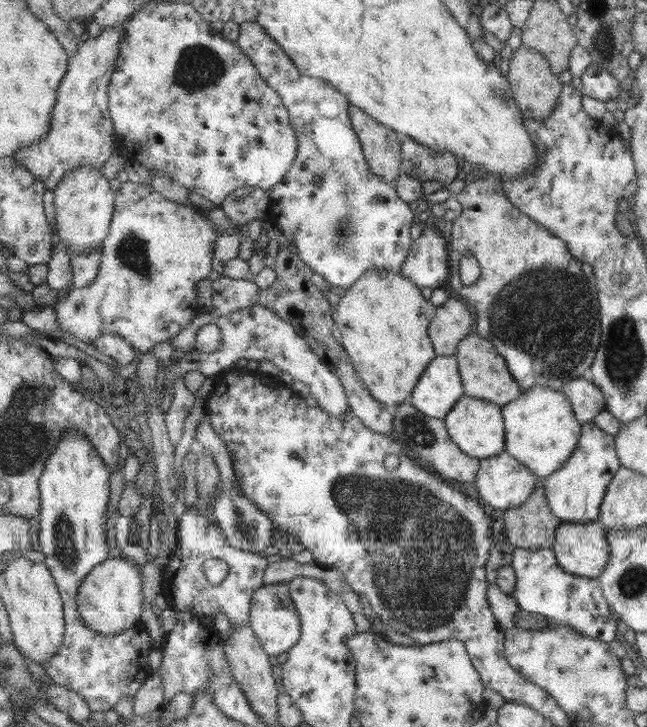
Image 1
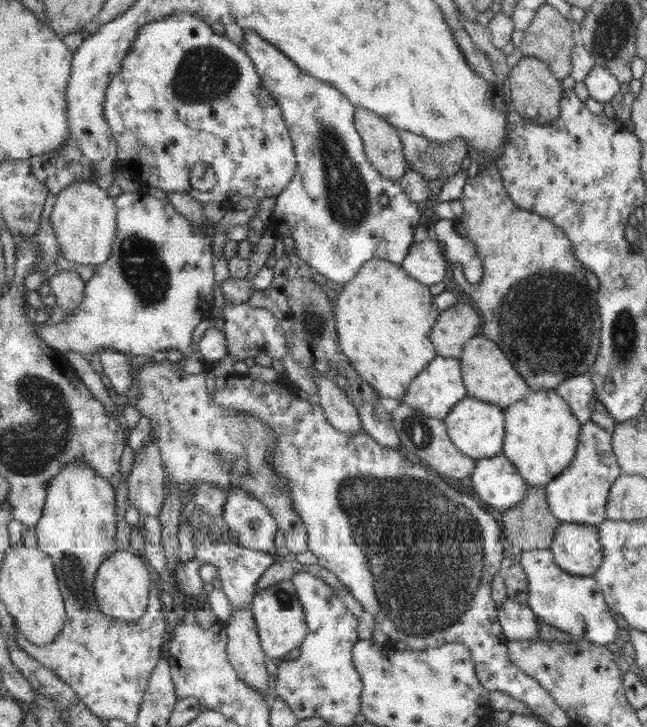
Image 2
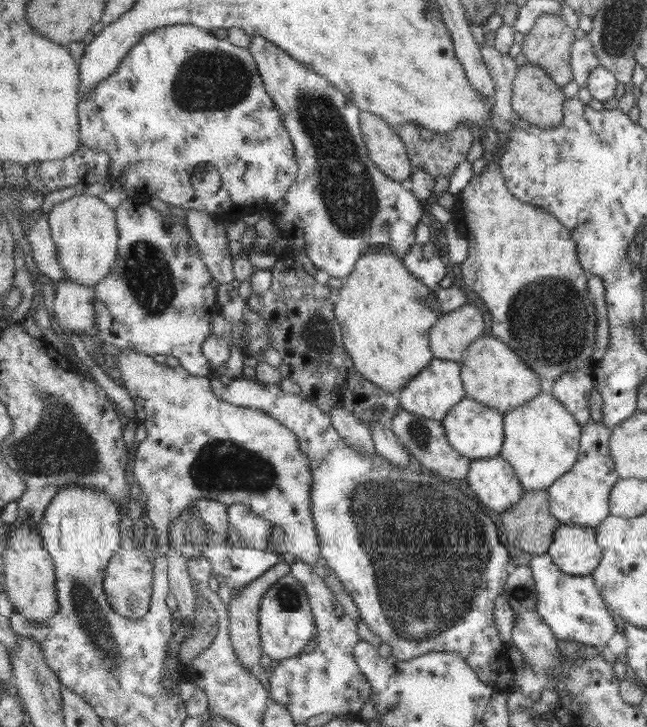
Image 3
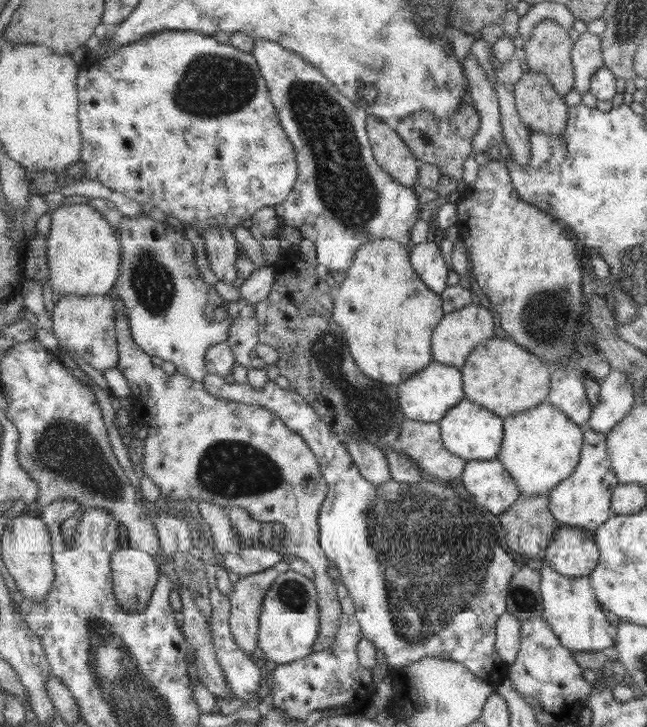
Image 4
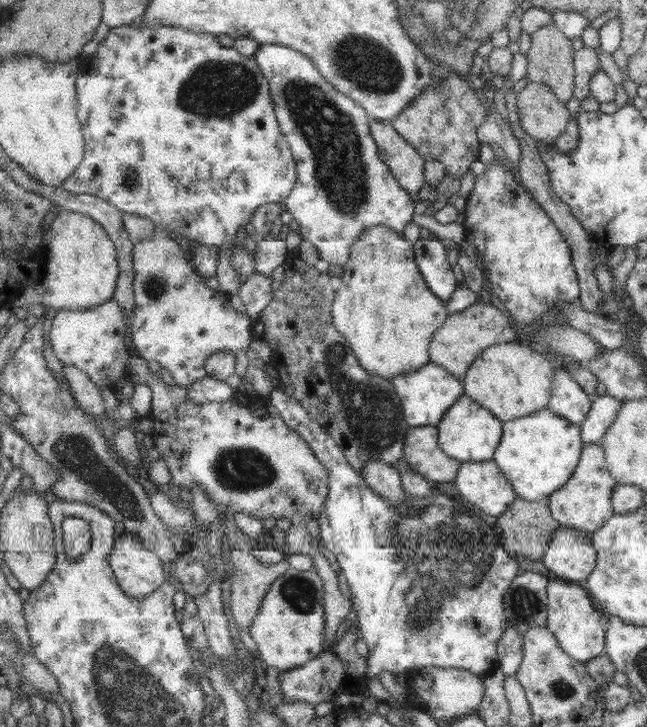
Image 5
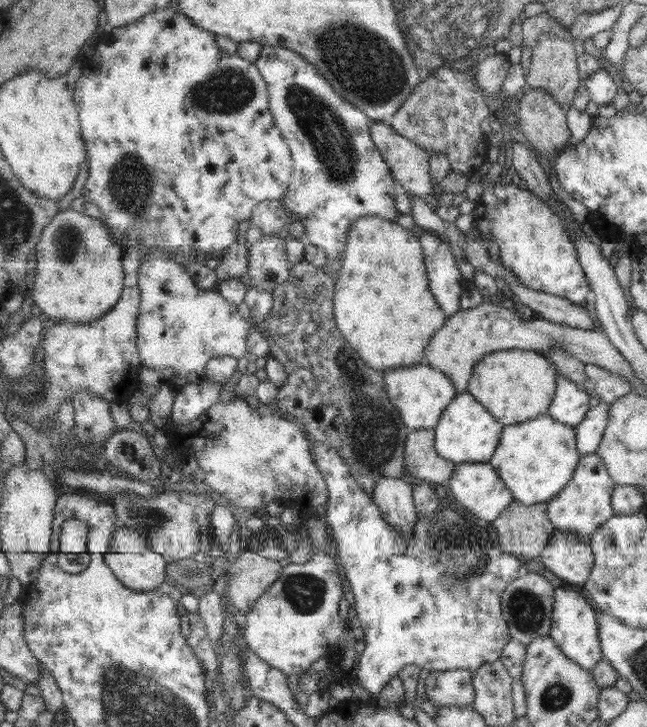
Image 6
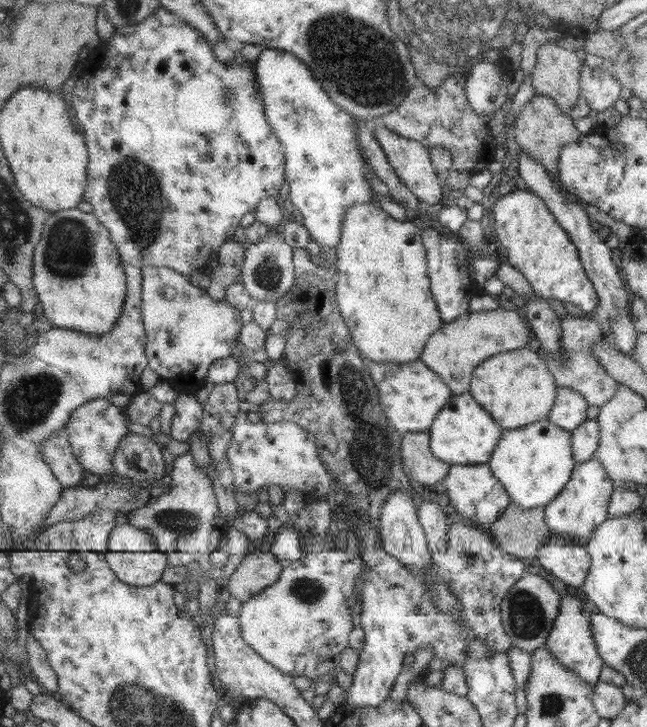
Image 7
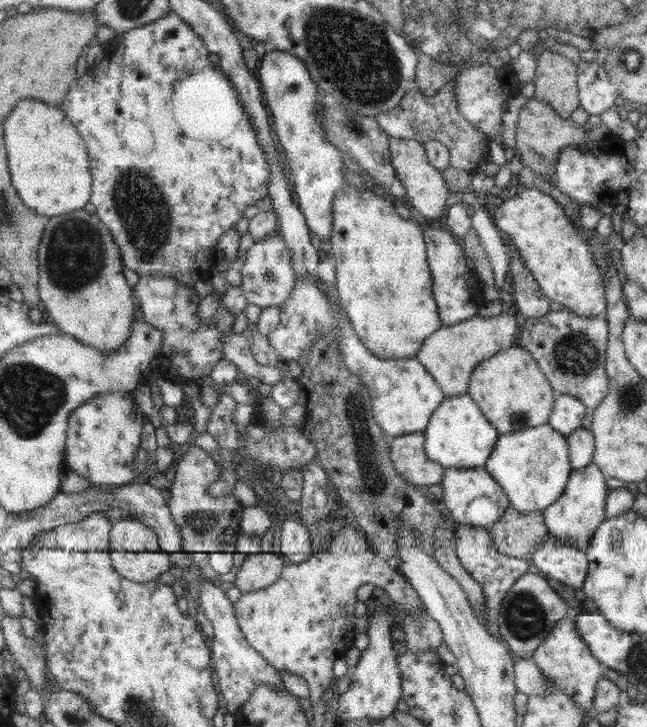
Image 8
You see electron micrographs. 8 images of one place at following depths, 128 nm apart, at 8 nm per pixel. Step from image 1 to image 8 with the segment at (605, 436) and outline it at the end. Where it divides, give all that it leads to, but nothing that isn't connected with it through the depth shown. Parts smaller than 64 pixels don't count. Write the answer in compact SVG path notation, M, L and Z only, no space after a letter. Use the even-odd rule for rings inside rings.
M594 462L589 467L573 470L568 487L561 495L560 500L544 511L544 520L550 531L550 536L570 541L578 549L587 550L597 528L608 519L606 504L610 489L606 478L601 468L598 468Z

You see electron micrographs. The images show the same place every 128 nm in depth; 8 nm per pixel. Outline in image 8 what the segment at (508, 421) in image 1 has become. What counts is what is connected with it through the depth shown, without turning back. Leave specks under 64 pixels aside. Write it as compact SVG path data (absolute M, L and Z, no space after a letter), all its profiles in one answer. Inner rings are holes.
M551 424L500 434L486 470L521 513L545 511L560 500L568 487L573 468L567 437Z

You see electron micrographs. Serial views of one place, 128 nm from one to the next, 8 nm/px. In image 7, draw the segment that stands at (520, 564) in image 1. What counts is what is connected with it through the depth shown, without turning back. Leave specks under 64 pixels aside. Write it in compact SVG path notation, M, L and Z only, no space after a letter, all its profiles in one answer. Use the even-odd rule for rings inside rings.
M563 596L560 609L561 612L559 612L559 616L555 620L555 626L549 633L546 642L547 650L565 668L569 668L569 670L573 670L575 674L578 674L581 680L589 682L591 686L596 686L600 681L602 668L605 664L601 658L597 642L591 634L591 610L587 608L585 602L573 598L573 596Z

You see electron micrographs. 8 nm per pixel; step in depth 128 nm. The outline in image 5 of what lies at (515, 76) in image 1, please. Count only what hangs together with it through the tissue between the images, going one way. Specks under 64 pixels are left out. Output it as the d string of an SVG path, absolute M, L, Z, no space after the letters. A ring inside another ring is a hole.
M527 83L517 98L521 124L529 136L553 145L567 130L572 116L549 85Z

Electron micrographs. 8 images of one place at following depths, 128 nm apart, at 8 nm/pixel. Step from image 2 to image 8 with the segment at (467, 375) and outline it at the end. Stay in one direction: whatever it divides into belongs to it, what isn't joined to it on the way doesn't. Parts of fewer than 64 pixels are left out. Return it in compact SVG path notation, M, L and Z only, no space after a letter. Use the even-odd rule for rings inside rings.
M521 346L511 347L479 363L473 371L468 393L500 434L548 424L557 397L531 352Z

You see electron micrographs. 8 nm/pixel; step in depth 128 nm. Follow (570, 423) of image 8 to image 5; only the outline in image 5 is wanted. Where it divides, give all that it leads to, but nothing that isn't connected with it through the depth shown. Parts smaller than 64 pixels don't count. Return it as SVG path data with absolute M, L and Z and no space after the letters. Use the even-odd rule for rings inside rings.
M558 368L555 372L553 392L549 408L559 416L581 425L592 410L593 397L575 380L567 368Z

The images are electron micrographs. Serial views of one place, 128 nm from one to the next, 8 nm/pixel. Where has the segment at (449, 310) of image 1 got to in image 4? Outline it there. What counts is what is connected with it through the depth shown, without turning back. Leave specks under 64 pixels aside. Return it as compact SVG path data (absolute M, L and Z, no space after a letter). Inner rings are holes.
M466 306L461 310L446 313L436 331L433 332L433 358L437 362L462 369L477 344L497 337L497 320L493 312L483 306Z

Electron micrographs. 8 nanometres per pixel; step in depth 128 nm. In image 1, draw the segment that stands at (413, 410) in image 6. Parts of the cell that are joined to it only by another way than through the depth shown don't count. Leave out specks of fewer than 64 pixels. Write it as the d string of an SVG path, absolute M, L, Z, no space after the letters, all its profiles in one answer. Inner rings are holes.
M437 355L421 375L409 402L427 416L444 419L465 395L458 358Z

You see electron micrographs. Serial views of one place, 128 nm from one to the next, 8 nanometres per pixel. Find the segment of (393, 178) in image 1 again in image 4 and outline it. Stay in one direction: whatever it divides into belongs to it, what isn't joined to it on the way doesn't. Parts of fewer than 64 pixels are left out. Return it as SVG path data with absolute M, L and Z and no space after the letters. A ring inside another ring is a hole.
M370 115L368 135L377 162L398 182L418 187L421 162L395 129L395 125Z

